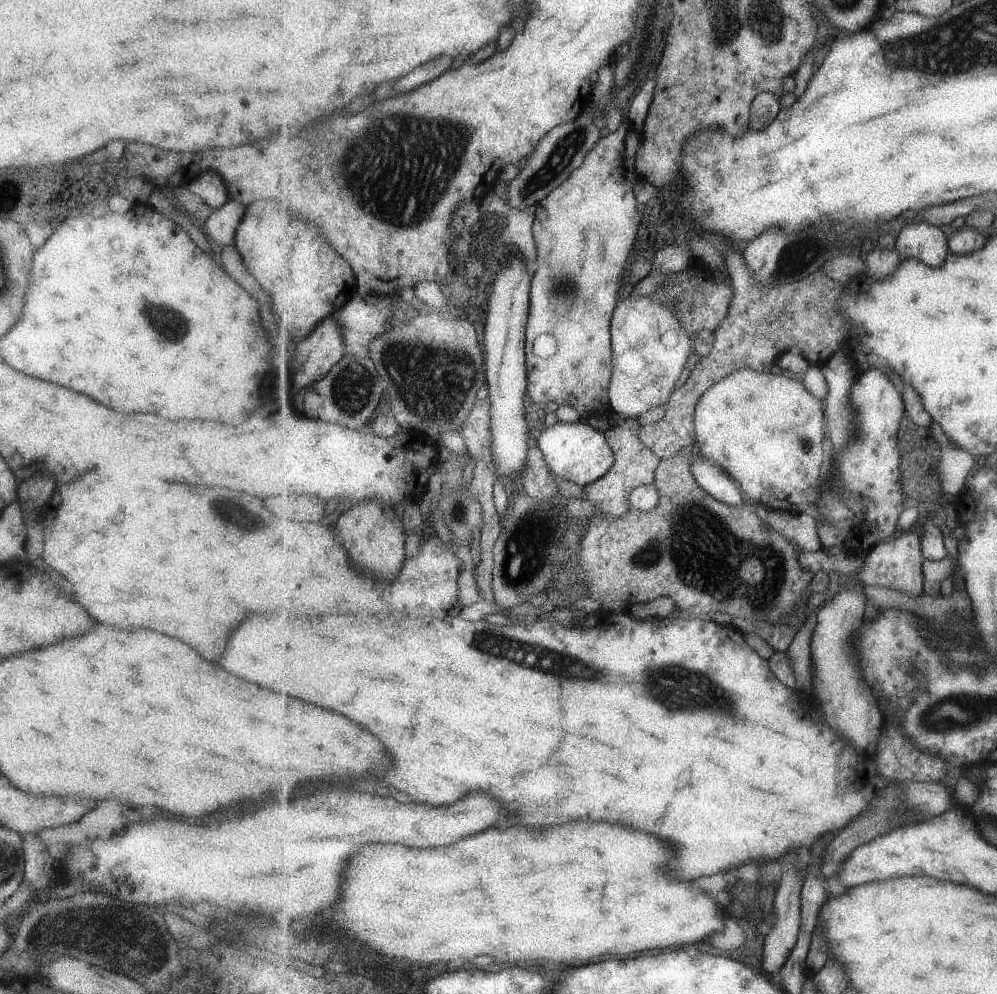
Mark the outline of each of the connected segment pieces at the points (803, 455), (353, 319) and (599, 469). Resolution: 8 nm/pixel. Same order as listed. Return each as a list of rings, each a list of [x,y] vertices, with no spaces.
[[[742,368],[738,371],[732,372],[726,376],[721,382],[714,384],[707,392],[701,397],[698,402],[697,410],[695,411],[695,424],[697,440],[696,444],[711,462],[725,471],[729,477],[734,481],[740,483],[742,490],[753,500],[753,502],[763,503],[769,496],[784,498],[785,502],[796,503],[799,505],[800,511],[809,511],[815,504],[815,500],[820,497],[819,486],[823,482],[825,475],[826,463],[828,461],[828,445],[827,445],[827,429],[823,424],[823,400],[815,398],[810,390],[802,382],[797,382],[793,378],[787,376],[775,375],[767,372],[754,371],[753,369]]]
[[[355,295],[337,314],[344,326],[347,344],[370,345],[379,335],[385,334],[393,318],[393,301],[398,296],[378,296],[377,302],[368,303]]]
[[[558,422],[542,430],[537,438],[540,450],[543,452],[544,463],[561,479],[572,480],[581,487],[604,477],[615,464],[616,452],[610,445],[606,431],[598,430],[591,424],[583,422]]]

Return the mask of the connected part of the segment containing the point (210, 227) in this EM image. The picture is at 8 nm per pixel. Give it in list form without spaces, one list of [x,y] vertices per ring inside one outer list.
[[[228,198],[227,202],[216,208],[204,220],[201,226],[205,236],[214,240],[219,246],[234,244],[234,232],[243,218],[243,204]]]

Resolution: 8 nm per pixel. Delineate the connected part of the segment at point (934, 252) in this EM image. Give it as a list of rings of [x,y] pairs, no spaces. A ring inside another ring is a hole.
[[[929,221],[908,224],[897,236],[895,246],[900,260],[919,259],[934,269],[944,265],[950,256],[950,242],[943,228]]]

